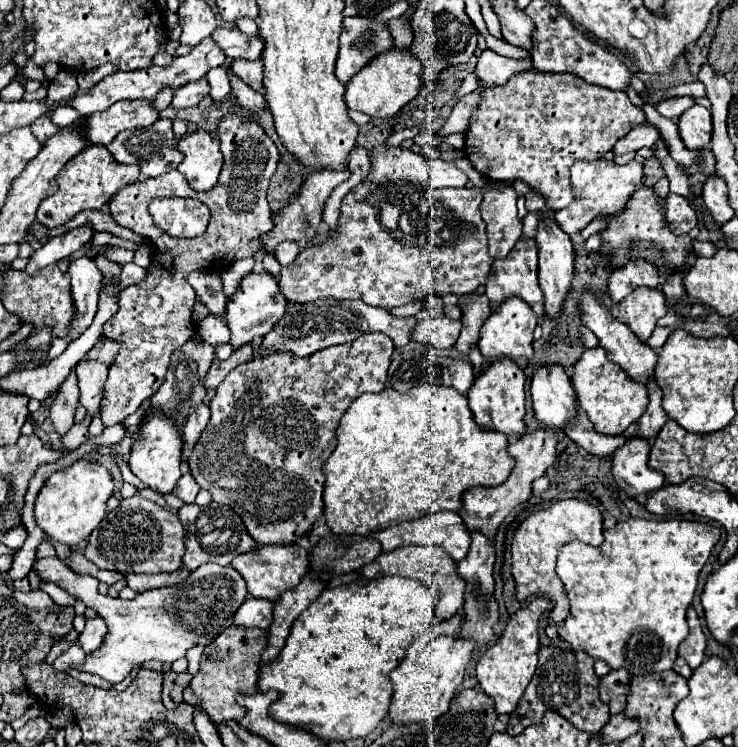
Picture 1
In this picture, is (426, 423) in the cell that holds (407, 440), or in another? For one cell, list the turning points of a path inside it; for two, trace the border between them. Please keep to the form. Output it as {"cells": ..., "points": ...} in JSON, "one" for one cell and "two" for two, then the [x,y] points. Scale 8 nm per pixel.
{"cells":"one","points":[[416,431]]}

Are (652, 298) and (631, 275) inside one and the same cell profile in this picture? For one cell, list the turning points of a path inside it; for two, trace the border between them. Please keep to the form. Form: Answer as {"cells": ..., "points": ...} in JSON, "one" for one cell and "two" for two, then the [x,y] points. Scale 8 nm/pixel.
{"cells":"two","points":[[614,305],[621,303],[635,289],[644,286],[650,288],[659,287]]}

